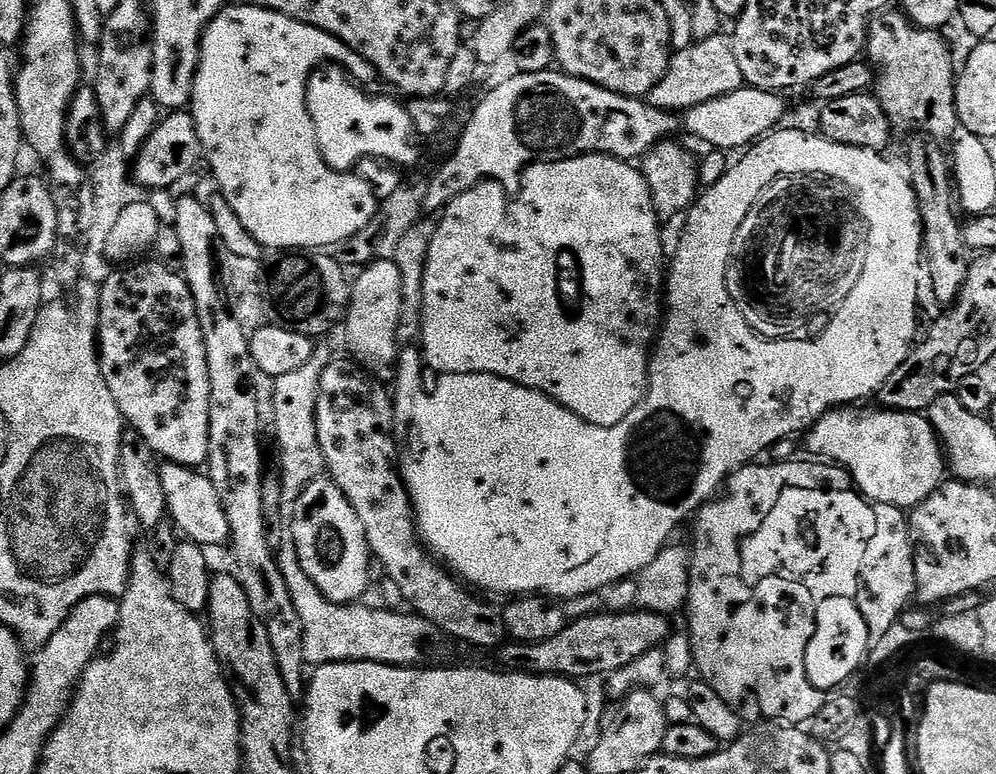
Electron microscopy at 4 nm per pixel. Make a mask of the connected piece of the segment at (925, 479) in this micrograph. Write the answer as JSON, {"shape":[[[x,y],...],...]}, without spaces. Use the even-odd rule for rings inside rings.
{"shape":[[[866,406],[837,407],[825,413],[807,433],[808,444],[817,452],[817,457],[828,460],[836,456],[842,462],[852,464],[852,468],[856,468],[856,476],[860,476],[860,484],[864,484],[872,496],[880,496],[880,503],[892,500],[892,504],[898,506],[911,506],[912,500],[921,500],[924,492],[930,492],[932,484],[940,480],[942,454],[936,453],[937,433],[929,417],[919,411],[899,411],[885,406],[862,407]]]}

